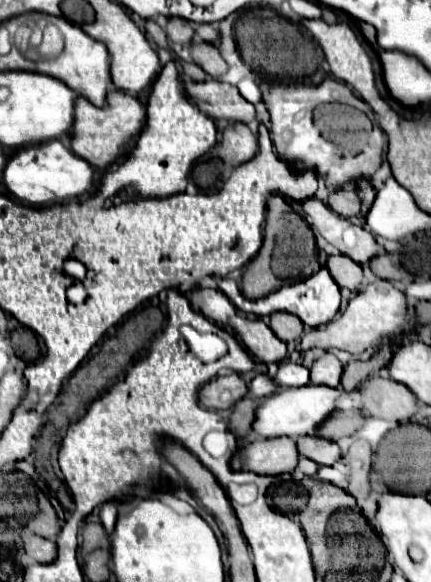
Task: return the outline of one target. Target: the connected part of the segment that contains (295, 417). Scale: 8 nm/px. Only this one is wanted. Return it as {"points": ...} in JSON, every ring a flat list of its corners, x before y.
{"points":[[301,386,301,388,279,388,271,396,265,396,259,408,255,410,255,420,251,424,253,432,263,438,275,438,275,436,289,436,297,438,303,434,313,434,315,428,335,410,335,400,339,398,337,388,329,386]]}

